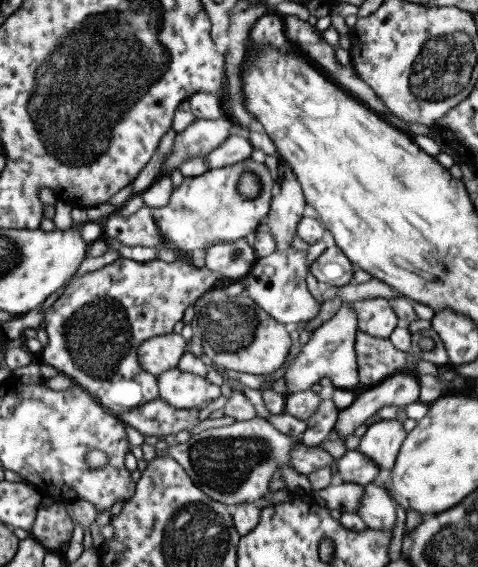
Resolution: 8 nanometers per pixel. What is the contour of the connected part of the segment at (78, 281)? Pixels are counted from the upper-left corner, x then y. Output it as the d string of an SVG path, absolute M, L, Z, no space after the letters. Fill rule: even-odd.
M118 258L111 264L71 277L63 293L43 314L47 343L37 355L41 363L52 366L58 373L68 376L72 383L90 394L103 408L117 416L141 403L159 398L157 380L145 372L137 362L135 349L143 340L172 333L175 323L182 320L185 308L193 304L205 291L213 288L221 273L195 268L188 258L174 262L151 260L134 262Z

